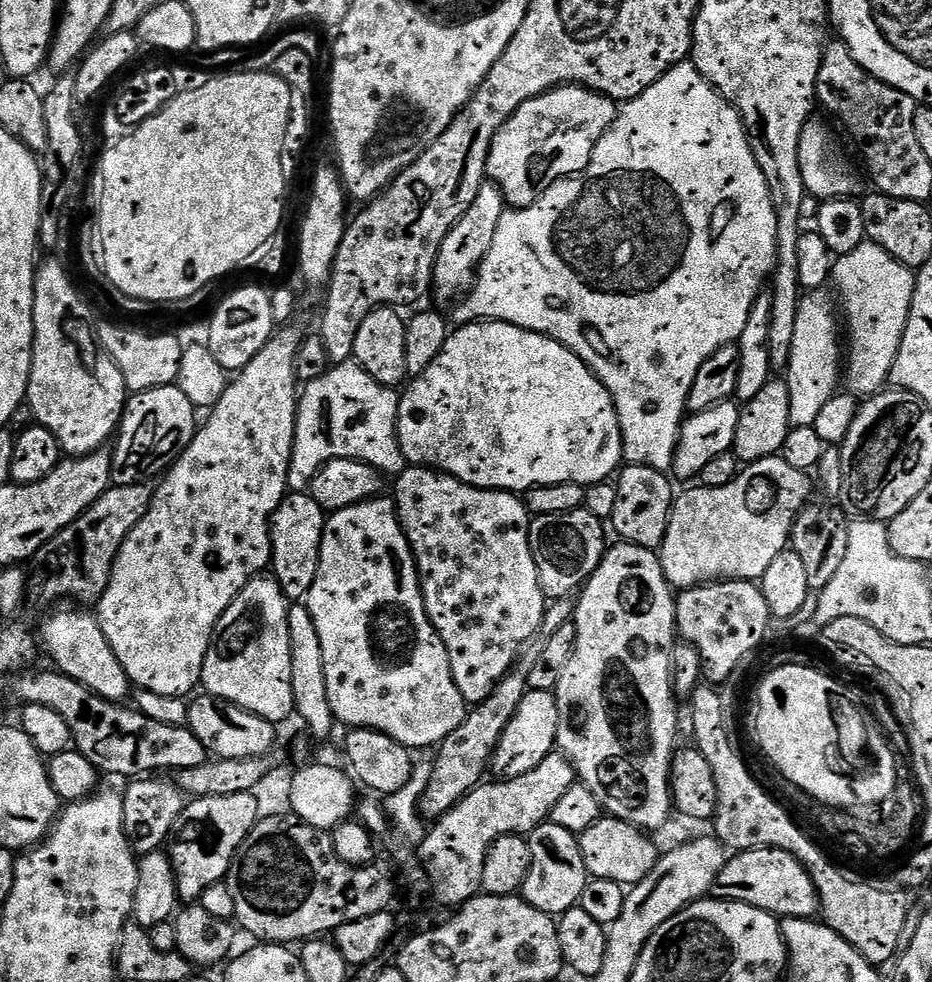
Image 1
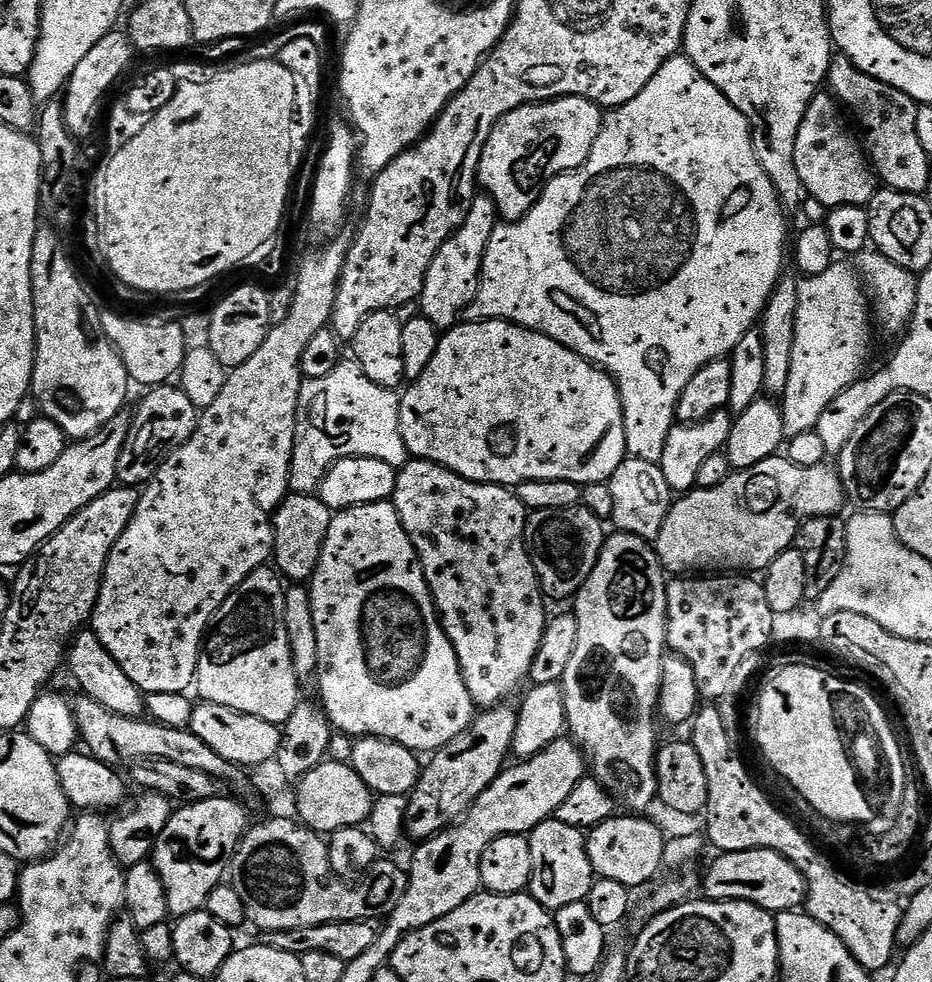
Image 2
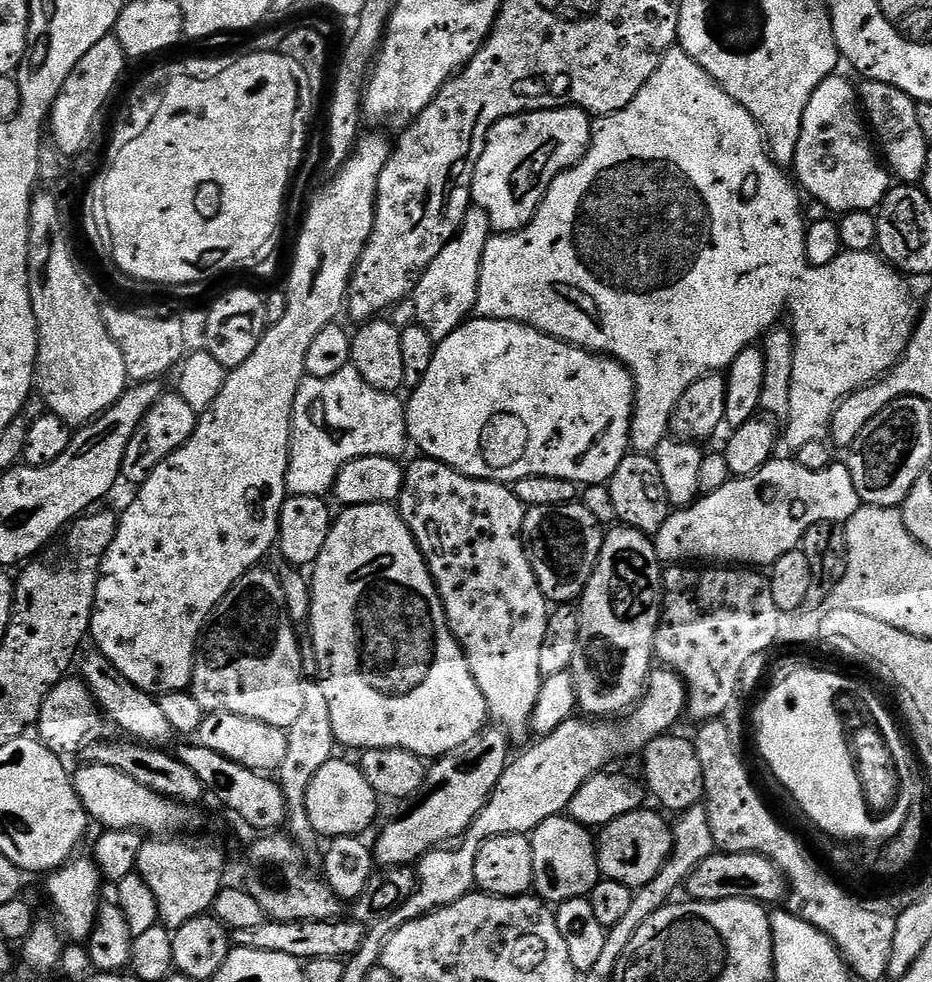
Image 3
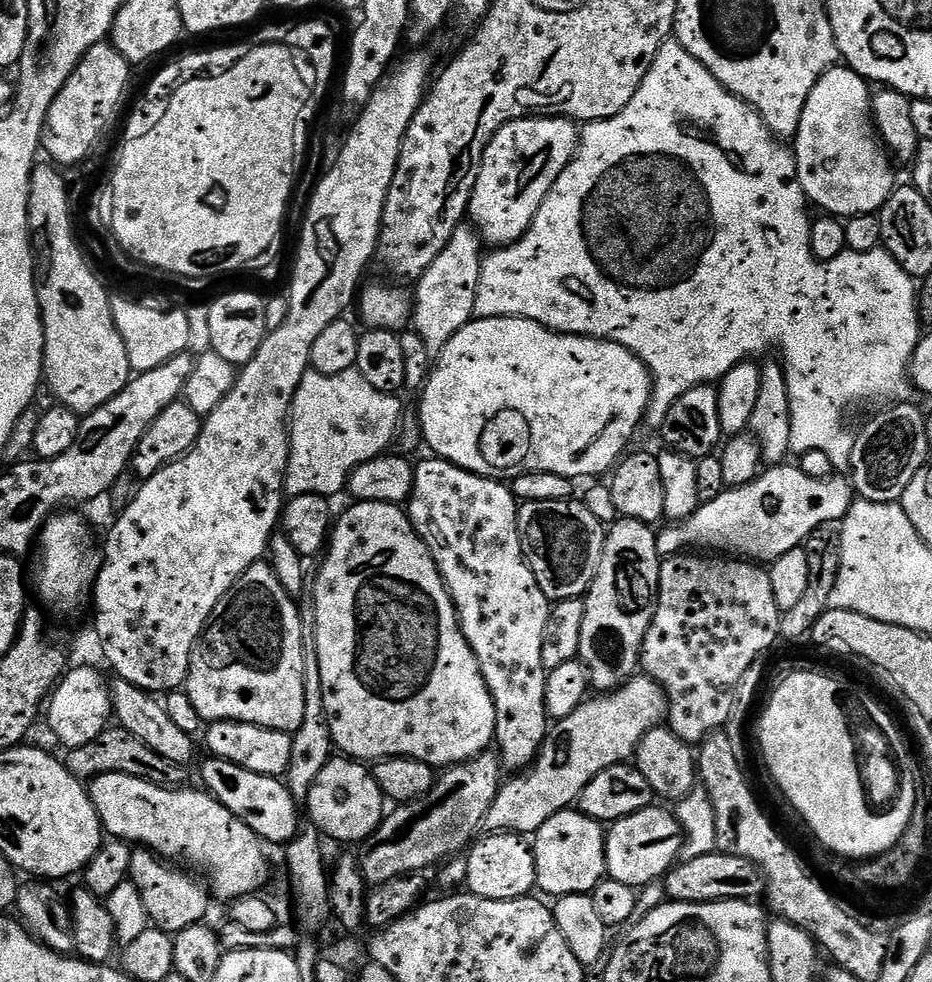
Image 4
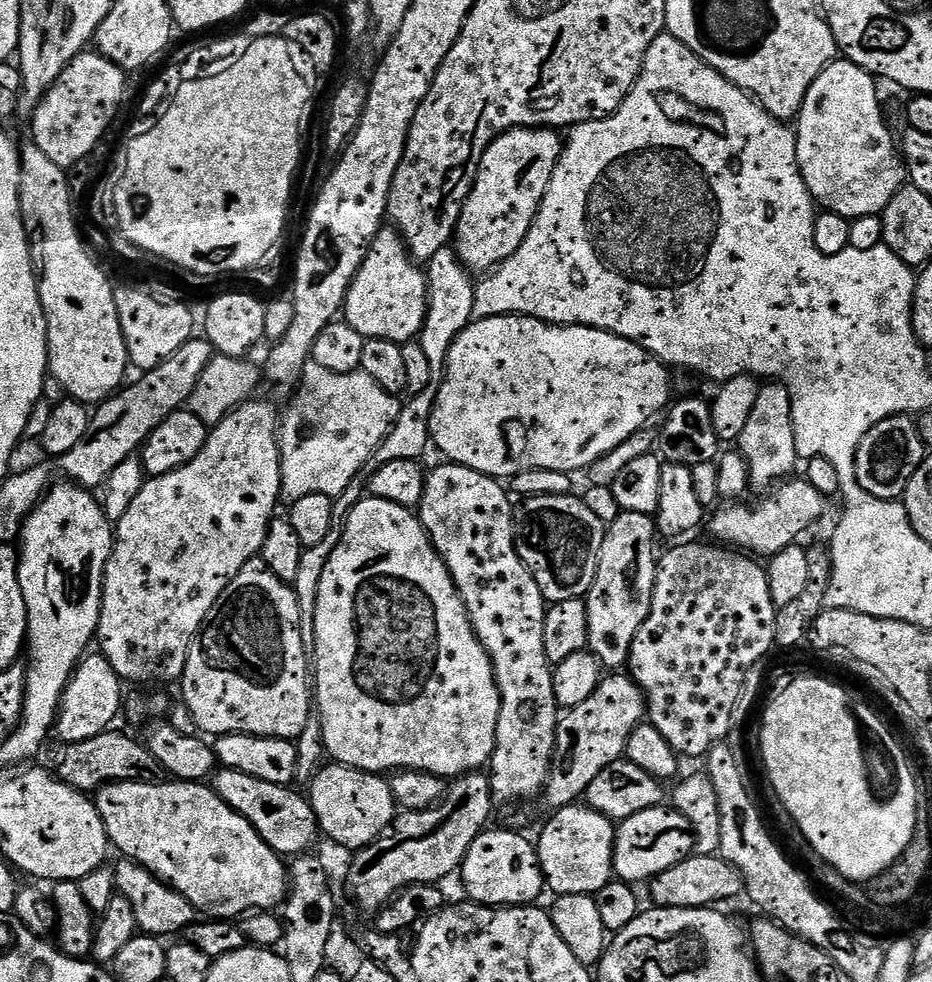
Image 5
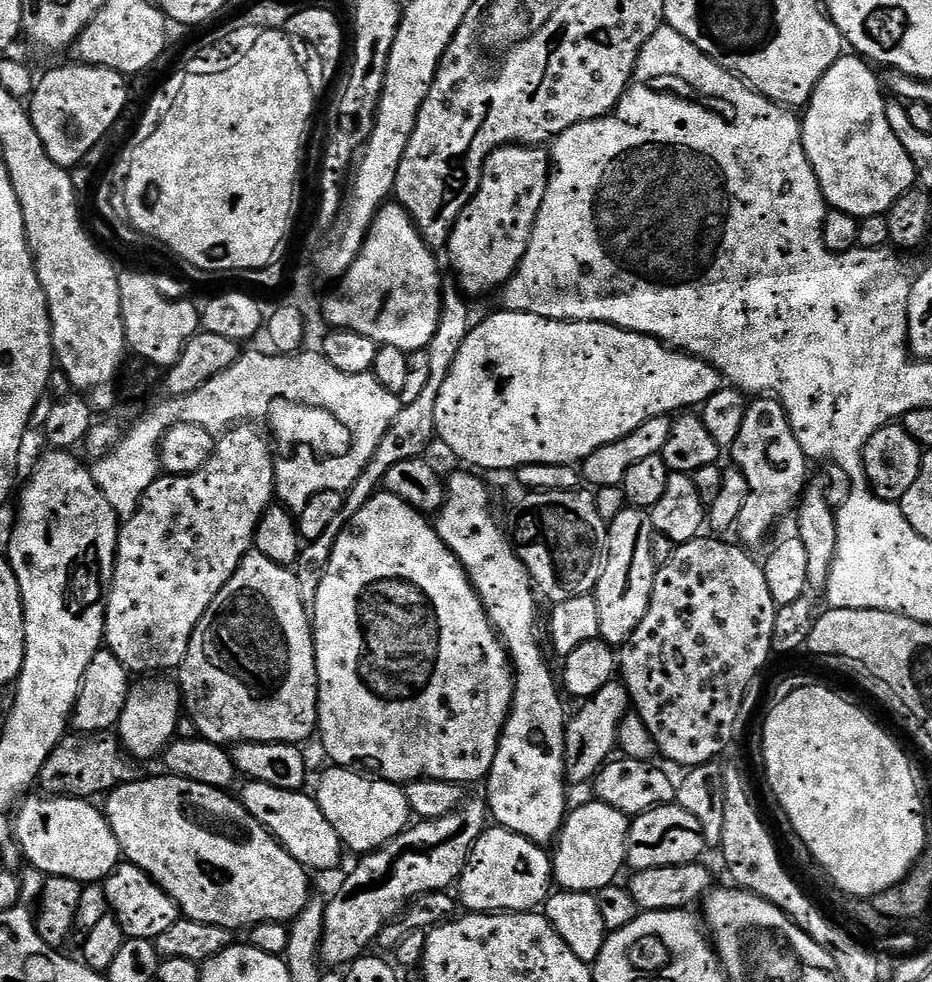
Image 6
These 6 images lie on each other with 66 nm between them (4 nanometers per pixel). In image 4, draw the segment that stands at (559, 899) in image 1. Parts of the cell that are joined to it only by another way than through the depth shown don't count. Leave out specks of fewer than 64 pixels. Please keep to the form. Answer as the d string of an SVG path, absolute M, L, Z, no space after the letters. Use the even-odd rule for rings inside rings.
M578 810L554 814L554 818L550 818L534 833L531 849L536 863L536 888L544 891L545 897L591 894L608 871L605 825Z

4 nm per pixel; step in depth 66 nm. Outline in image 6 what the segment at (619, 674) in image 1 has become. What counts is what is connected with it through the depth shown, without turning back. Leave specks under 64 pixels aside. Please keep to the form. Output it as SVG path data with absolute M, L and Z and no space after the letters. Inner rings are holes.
M625 506L622 514L610 521L607 529L604 568L594 589L598 602L598 626L601 640L613 646L623 646L650 606L650 594L658 567L657 561L652 561L652 517L643 508Z

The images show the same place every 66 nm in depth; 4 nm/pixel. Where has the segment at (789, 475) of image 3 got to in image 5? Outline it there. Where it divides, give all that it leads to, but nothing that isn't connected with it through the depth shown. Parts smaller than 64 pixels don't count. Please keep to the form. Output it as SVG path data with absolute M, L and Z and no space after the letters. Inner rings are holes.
M792 478L779 483L762 502L756 506L748 507L743 504L730 504L724 507L712 520L713 532L727 545L770 558L789 545L797 543L800 536L818 519L826 510L827 497L810 485L808 481Z

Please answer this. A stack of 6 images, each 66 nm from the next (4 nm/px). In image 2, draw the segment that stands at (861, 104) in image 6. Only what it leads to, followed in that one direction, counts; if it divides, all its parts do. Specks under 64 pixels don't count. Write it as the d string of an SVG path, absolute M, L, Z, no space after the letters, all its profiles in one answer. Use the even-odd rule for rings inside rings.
M818 94L810 102L810 106L802 118L802 126L798 130L798 142L796 143L796 149L794 150L794 162L796 163L796 169L798 170L798 178L802 178L805 193L807 193L809 197L812 195L818 203L825 204L825 209L828 210L837 208L838 206L866 206L870 201L872 201L872 195L878 191L878 177L870 163L869 157L866 155L861 141L857 139L855 135L852 137L851 134L848 133L848 128L844 125L843 119L845 120L845 117L842 115L842 108L836 97L831 94Z

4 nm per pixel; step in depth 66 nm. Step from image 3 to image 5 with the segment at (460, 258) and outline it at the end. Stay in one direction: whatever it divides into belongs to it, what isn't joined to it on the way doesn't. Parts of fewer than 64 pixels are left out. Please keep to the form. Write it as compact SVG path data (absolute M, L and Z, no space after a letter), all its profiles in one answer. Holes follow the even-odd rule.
M452 246L438 250L438 254L434 254L434 258L427 261L426 275L428 309L418 342L422 346L426 358L430 361L430 374L433 381L439 382L444 379L444 366L448 363L450 346L454 346L458 334L462 334L462 330L466 330L473 321L477 281L474 279L473 273L464 267L459 253Z

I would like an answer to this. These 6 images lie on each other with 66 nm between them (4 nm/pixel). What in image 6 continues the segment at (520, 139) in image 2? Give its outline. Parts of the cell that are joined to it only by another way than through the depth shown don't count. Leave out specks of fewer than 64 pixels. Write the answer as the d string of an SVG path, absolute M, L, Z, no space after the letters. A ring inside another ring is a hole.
M507 144L504 148L495 148L486 158L484 168L480 172L480 185L473 194L472 201L460 211L456 225L446 245L448 260L456 271L455 283L465 297L484 296L487 292L503 289L504 285L516 273L520 259L528 249L528 239L532 236L532 228L540 213L542 202L548 189L550 156L543 147L527 144Z

